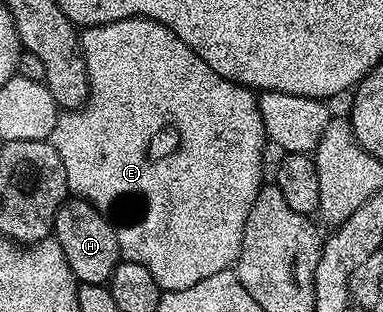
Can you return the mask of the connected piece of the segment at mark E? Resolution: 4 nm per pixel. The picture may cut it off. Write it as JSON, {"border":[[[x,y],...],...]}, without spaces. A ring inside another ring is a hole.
{"border":[[[124,18],[102,26],[86,26],[80,31],[79,37],[89,77],[89,101],[80,110],[58,113],[51,135],[55,152],[59,152],[59,160],[63,160],[63,172],[67,172],[70,191],[76,197],[90,202],[96,210],[121,210],[121,219],[116,219],[115,229],[122,259],[143,264],[143,268],[155,276],[162,291],[191,288],[191,284],[199,284],[199,280],[207,280],[207,276],[215,276],[215,272],[230,269],[241,255],[247,212],[251,212],[251,204],[255,204],[255,196],[263,185],[261,161],[265,158],[267,139],[257,107],[258,95],[247,86],[240,86],[238,82],[219,76],[215,68],[211,68],[196,52],[187,48],[187,44],[183,44],[183,40],[179,40],[179,36],[175,36],[175,32],[171,32],[168,26],[150,18]]]}

